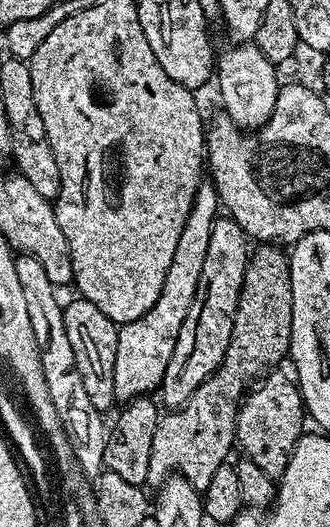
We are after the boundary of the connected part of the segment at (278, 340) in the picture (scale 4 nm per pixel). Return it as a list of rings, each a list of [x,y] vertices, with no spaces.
[[[274,244],[259,245],[251,253],[246,264],[242,285],[242,299],[238,302],[231,342],[222,363],[215,368],[192,396],[178,409],[163,413],[158,419],[156,436],[152,436],[152,460],[148,460],[146,482],[161,484],[170,475],[182,475],[199,492],[204,492],[211,482],[216,468],[227,465],[230,449],[235,449],[238,433],[238,408],[255,380],[273,371],[281,358],[290,353],[290,329],[292,328],[292,288],[290,287],[290,263],[285,253],[281,254]]]

